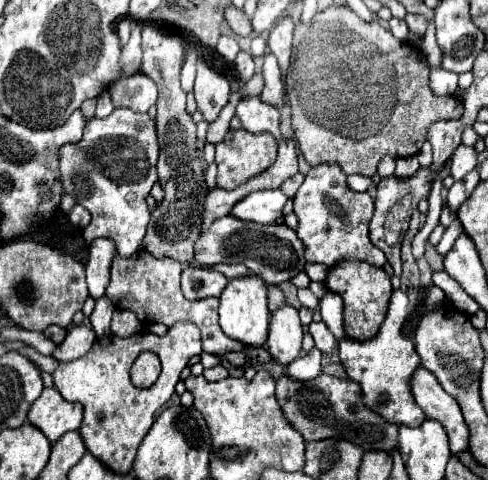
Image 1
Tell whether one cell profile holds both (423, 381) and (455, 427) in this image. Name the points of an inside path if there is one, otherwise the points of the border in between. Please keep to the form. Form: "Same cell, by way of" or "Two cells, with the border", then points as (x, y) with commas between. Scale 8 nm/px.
Same cell, by way of (430, 395), (452, 422)

